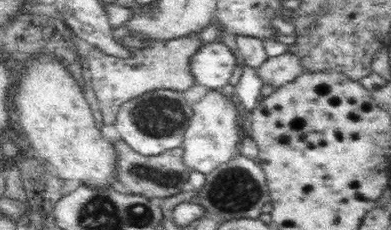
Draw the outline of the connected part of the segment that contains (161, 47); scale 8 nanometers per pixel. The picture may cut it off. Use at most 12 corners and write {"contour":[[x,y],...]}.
{"contour":[[183,40],[129,47],[131,59],[91,48],[84,62],[103,125],[145,91],[194,85]]}

